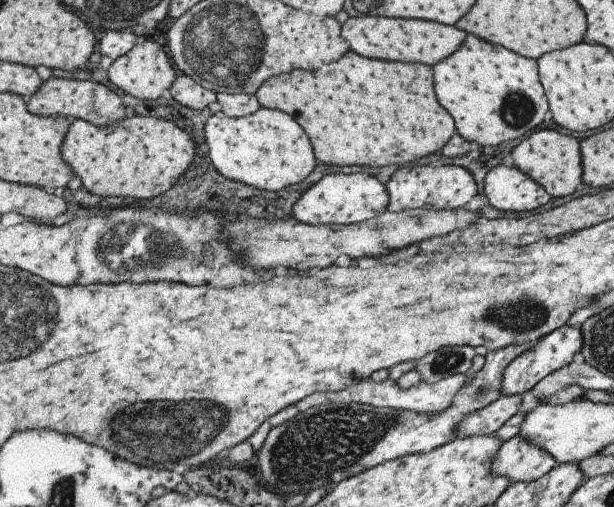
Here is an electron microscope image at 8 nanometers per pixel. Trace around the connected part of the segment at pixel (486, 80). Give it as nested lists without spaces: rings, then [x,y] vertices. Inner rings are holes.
[[[467,34],[465,39],[463,39],[463,43],[461,43],[461,45],[459,45],[451,55],[431,66],[431,71],[433,91],[437,102],[440,104],[440,107],[443,107],[443,110],[447,111],[448,115],[451,115],[456,133],[464,141],[475,142],[477,145],[481,146],[494,146],[503,141],[517,139],[517,137],[521,137],[521,135],[525,135],[525,133],[529,133],[529,131],[533,131],[533,129],[535,130],[537,126],[544,121],[545,112],[548,111],[547,101],[543,93],[543,89],[539,84],[536,61],[531,58],[527,59],[525,57],[521,57],[521,55],[517,55],[513,53],[513,51],[509,51],[501,46],[495,46],[485,40],[477,38],[475,35]]]

